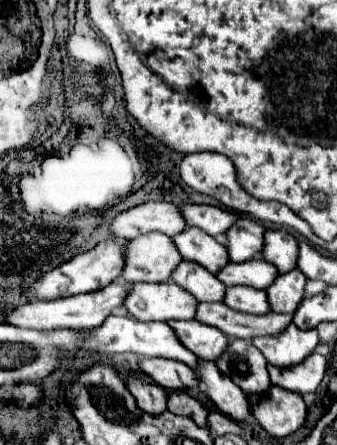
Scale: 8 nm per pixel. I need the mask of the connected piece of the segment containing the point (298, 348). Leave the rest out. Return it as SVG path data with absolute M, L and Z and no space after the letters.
M293 323L287 325L287 329L273 337L255 337L251 341L267 359L267 363L275 367L291 367L307 359L319 343L317 329L301 331Z

